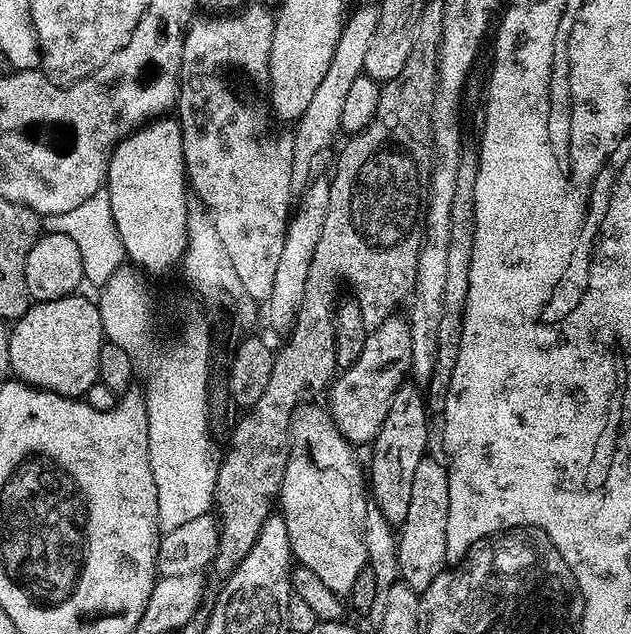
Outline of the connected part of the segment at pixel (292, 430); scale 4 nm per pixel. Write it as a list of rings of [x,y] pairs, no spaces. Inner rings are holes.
[[[306,402],[293,412],[289,426],[289,456],[287,473],[283,473],[283,485],[279,496],[279,514],[287,525],[289,549],[294,560],[312,572],[317,579],[337,595],[348,596],[355,577],[369,562],[365,544],[365,514],[370,504],[367,502],[367,479],[363,467],[357,464],[354,444],[346,439],[337,427],[336,420],[324,406]]]

